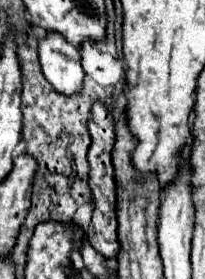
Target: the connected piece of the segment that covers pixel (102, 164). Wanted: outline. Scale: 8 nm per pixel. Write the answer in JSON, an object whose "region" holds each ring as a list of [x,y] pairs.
{"region":[[[96,102],[92,110],[92,122],[90,122],[90,136],[92,136],[92,146],[88,150],[88,162],[90,162],[90,188],[94,194],[94,214],[92,222],[86,230],[88,242],[94,246],[96,252],[100,252],[106,258],[116,258],[120,252],[120,242],[118,242],[118,218],[116,218],[116,180],[114,180],[114,166],[112,166],[112,148],[116,144],[114,136],[114,118],[106,110],[104,104]]]}

